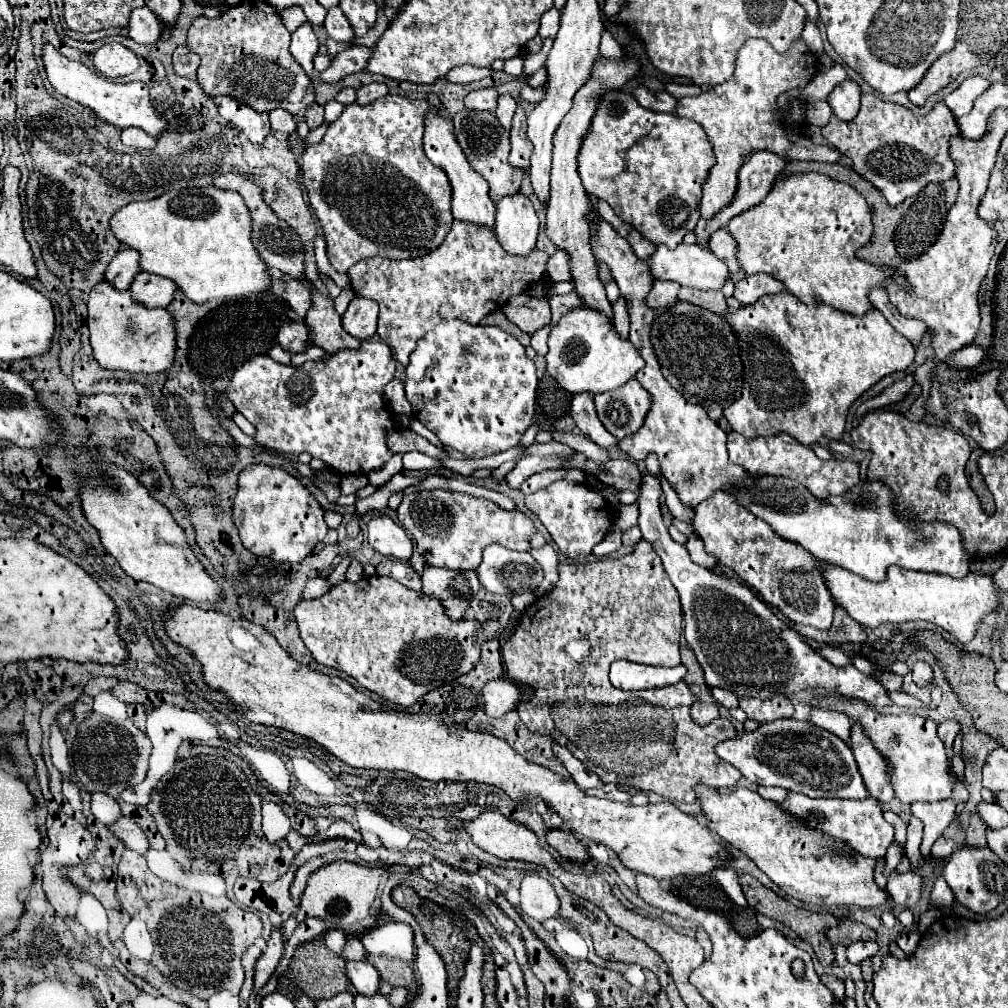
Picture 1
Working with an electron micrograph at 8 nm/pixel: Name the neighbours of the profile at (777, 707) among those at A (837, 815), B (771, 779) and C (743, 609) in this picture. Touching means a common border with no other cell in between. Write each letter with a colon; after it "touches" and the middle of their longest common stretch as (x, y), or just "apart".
A: apart
B: touches (776, 719)
C: touches (761, 698)

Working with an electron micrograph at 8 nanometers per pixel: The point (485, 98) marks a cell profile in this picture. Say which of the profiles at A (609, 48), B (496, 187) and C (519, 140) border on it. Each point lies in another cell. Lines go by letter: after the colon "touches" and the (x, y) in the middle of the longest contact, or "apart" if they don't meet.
A: apart
B: touches (480, 110)
C: apart

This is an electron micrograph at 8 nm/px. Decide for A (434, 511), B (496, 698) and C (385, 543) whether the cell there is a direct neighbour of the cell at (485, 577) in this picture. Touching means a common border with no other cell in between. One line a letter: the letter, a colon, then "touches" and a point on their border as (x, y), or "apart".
A: touches (499, 545)
B: apart
C: apart

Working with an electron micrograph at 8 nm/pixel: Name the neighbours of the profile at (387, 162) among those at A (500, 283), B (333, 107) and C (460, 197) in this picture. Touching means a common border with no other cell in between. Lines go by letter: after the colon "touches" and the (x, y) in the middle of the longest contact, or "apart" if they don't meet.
A: touches (403, 258)
B: touches (339, 115)
C: touches (437, 165)

